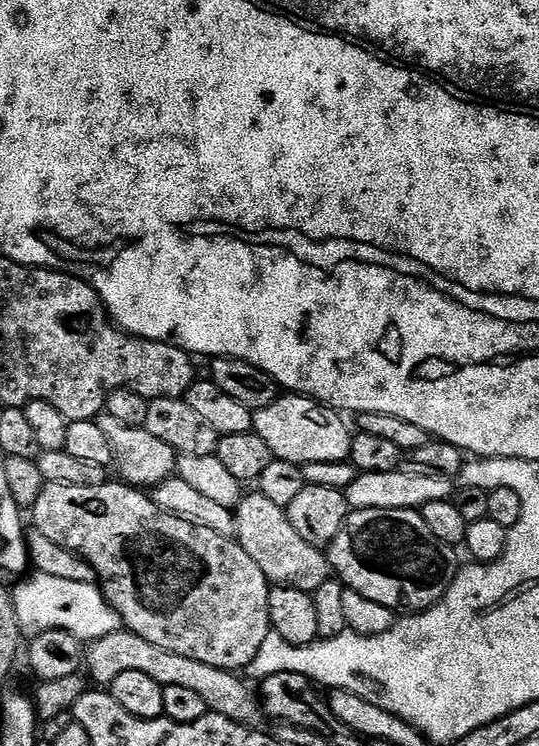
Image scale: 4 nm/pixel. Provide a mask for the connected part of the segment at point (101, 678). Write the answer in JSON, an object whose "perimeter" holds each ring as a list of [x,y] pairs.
{"perimeter":[[[127,630],[106,634],[106,638],[98,638],[87,645],[86,676],[93,685],[110,686],[114,678],[118,678],[118,674],[126,674],[126,670],[142,670],[142,674],[150,674],[150,678],[154,678],[154,682],[164,688],[182,686],[185,690],[194,690],[194,694],[198,694],[198,698],[206,702],[209,712],[222,714],[242,726],[257,730],[265,727],[263,724],[266,724],[266,717],[261,710],[257,693],[253,689],[251,692],[235,672],[206,666],[206,662],[162,650],[162,646],[154,646],[154,642],[146,642],[146,638]]]}

